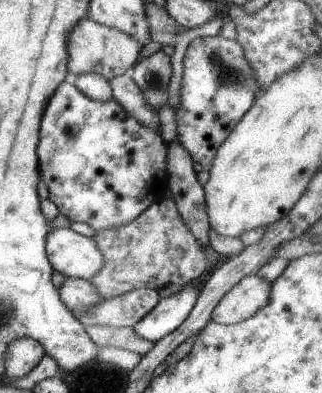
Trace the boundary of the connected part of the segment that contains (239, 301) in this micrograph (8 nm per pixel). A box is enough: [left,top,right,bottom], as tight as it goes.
[210,274,271,325]

